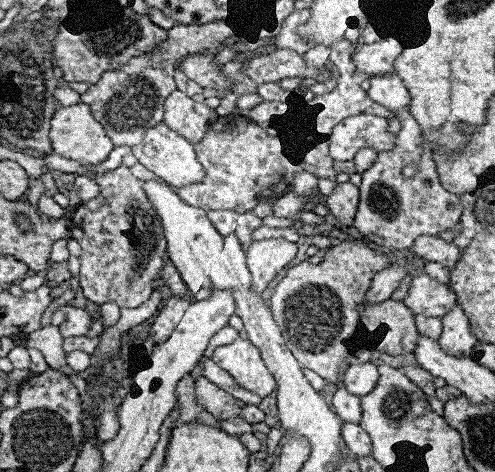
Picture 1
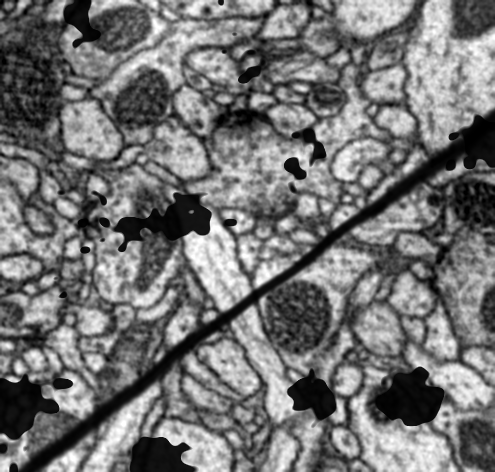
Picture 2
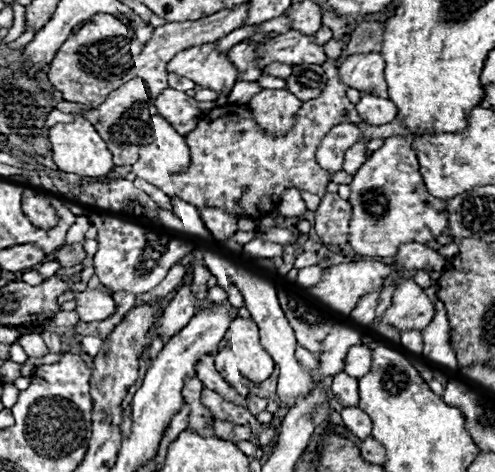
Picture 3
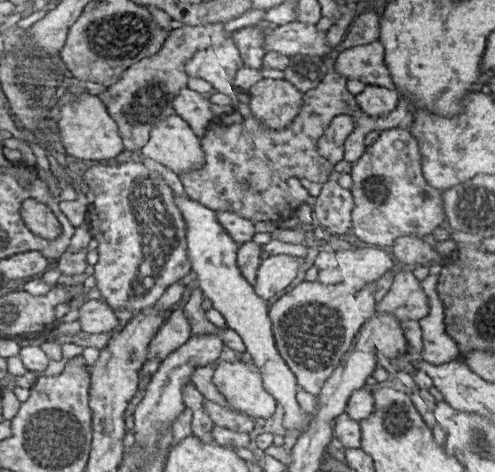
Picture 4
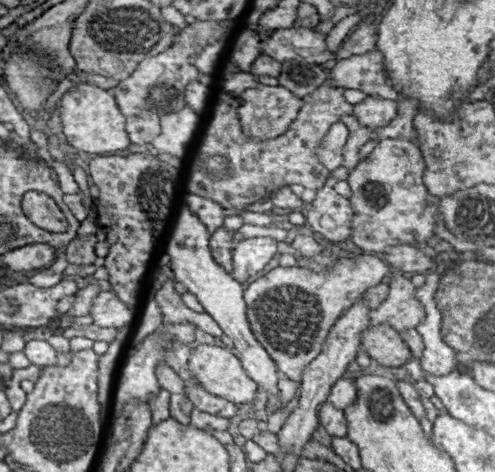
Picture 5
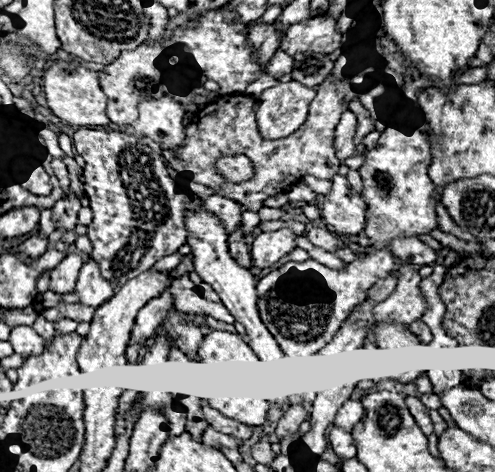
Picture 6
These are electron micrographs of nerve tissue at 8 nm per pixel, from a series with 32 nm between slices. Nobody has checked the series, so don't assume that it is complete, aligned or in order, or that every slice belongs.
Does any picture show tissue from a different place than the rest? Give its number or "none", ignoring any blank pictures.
none

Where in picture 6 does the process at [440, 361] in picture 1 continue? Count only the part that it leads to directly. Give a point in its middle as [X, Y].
[494, 423]

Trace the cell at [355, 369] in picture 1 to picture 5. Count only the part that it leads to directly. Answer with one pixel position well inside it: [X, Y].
[344, 392]

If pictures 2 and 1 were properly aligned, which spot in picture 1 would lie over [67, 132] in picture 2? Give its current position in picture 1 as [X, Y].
[56, 136]

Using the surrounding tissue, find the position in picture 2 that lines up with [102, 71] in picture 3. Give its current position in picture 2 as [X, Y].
[110, 43]

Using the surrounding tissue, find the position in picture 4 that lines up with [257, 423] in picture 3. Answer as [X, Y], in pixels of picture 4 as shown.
[264, 456]

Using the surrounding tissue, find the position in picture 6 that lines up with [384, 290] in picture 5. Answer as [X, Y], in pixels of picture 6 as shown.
[394, 282]

